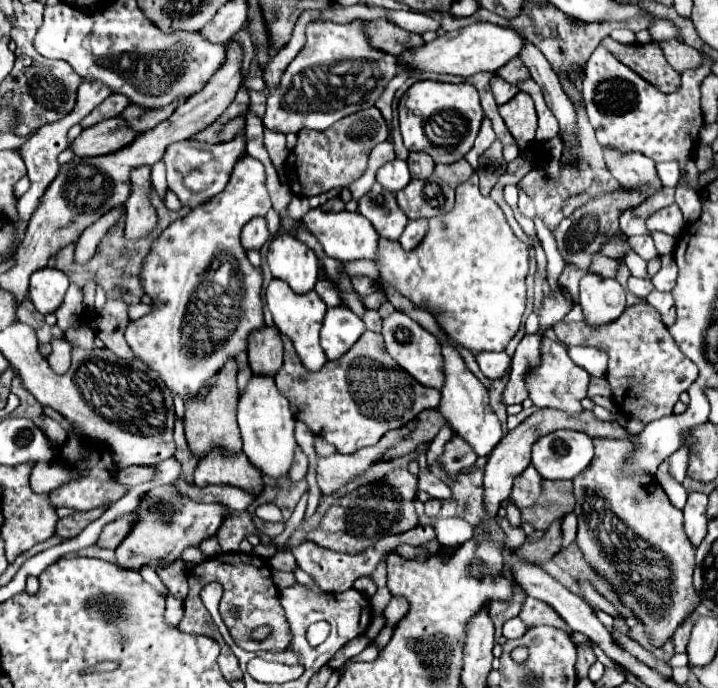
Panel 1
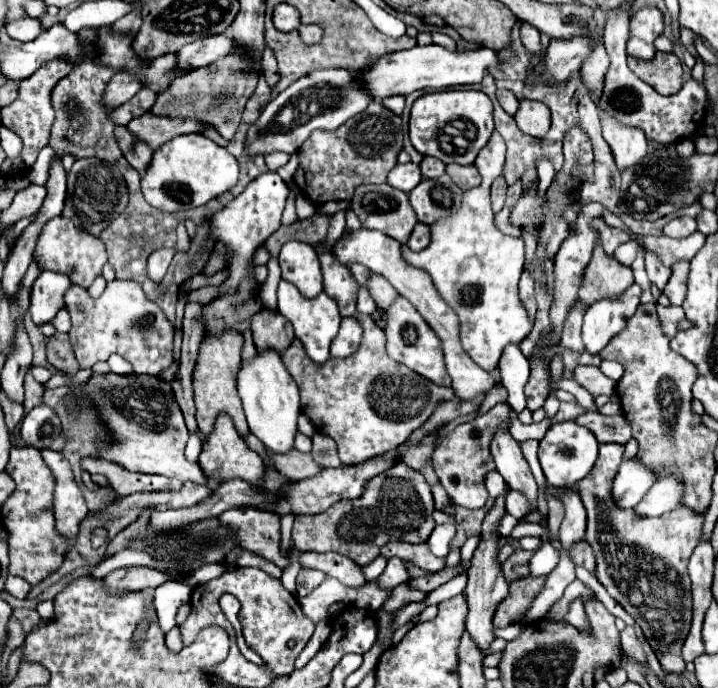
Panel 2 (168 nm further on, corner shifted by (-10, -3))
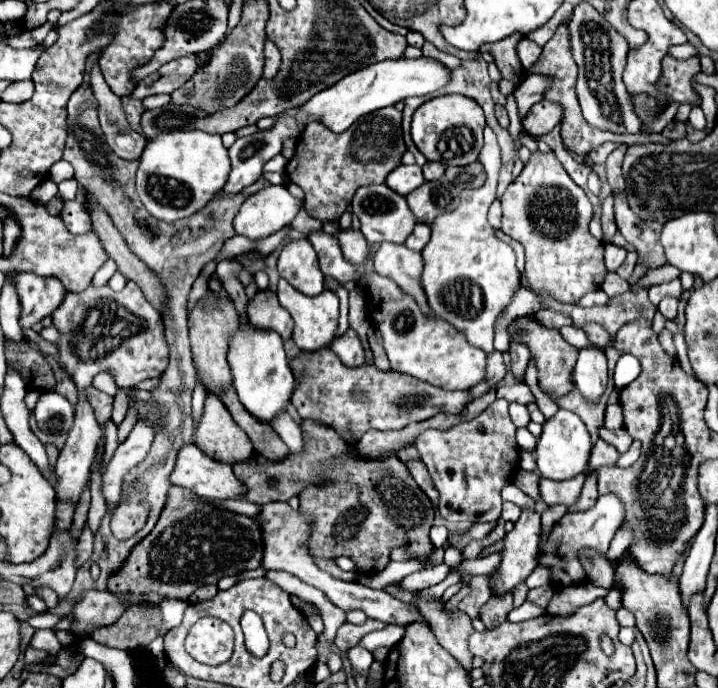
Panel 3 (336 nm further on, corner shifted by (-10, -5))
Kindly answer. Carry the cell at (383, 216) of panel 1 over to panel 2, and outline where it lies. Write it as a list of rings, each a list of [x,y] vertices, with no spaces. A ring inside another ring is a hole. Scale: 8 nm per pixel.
[[[382,183],[382,185],[358,185],[356,191],[354,191],[354,197],[352,197],[352,207],[350,207],[362,227],[366,229],[376,229],[376,231],[382,231],[384,235],[400,241],[402,245],[408,243],[408,237],[416,225],[416,215],[414,215],[414,209],[408,201],[408,195],[404,191],[398,191],[394,187],[390,187],[388,183]]]

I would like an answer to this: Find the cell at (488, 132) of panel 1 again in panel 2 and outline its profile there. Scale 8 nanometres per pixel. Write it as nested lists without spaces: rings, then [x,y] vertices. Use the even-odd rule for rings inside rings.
[[[494,131],[490,141],[488,141],[488,145],[478,153],[478,157],[474,161],[476,169],[482,175],[482,183],[478,187],[474,187],[474,189],[464,191],[462,205],[460,205],[460,209],[456,213],[432,223],[432,241],[430,241],[430,245],[426,249],[414,253],[406,245],[402,247],[404,259],[410,265],[428,271],[428,275],[432,277],[432,283],[438,289],[440,297],[444,297],[444,301],[458,315],[462,347],[472,357],[472,361],[476,365],[480,365],[482,369],[486,369],[486,371],[492,371],[498,365],[502,349],[508,343],[518,345],[532,331],[532,321],[528,319],[528,313],[526,313],[524,305],[518,299],[518,281],[520,281],[522,267],[524,267],[524,241],[500,233],[496,229],[496,225],[494,225],[494,213],[490,209],[490,185],[492,185],[492,181],[496,177],[502,175],[504,157],[506,157],[504,139],[500,137],[500,133]]]

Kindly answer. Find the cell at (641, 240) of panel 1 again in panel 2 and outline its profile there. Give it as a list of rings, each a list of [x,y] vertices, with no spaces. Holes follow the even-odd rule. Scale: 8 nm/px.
[[[646,253],[646,271],[648,271],[648,277],[650,277],[652,285],[656,285],[662,293],[668,279],[670,279],[670,275],[672,275],[672,269],[664,267],[654,253]]]

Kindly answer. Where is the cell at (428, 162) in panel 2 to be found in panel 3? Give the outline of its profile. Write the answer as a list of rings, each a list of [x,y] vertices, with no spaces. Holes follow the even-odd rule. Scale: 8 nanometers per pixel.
[[[426,163],[424,167],[424,179],[426,181],[436,181],[436,179],[440,179],[442,175],[444,175],[444,171],[446,171],[446,165],[444,163]]]

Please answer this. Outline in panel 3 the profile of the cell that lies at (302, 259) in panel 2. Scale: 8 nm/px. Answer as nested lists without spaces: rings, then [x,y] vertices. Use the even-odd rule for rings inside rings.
[[[308,239],[290,241],[278,257],[278,273],[294,289],[304,295],[320,295],[324,291],[324,275],[318,267],[318,257]]]

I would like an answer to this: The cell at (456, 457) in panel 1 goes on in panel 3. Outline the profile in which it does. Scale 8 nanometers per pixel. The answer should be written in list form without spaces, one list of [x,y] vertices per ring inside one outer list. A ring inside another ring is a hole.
[[[496,399],[486,411],[482,411],[476,419],[468,423],[460,423],[448,431],[436,431],[428,429],[416,439],[416,449],[420,451],[422,463],[428,467],[434,485],[440,493],[440,513],[448,521],[496,521],[502,511],[502,499],[500,489],[502,485],[512,479],[514,469],[518,465],[518,443],[516,443],[516,425],[512,423],[508,415],[508,401]]]

